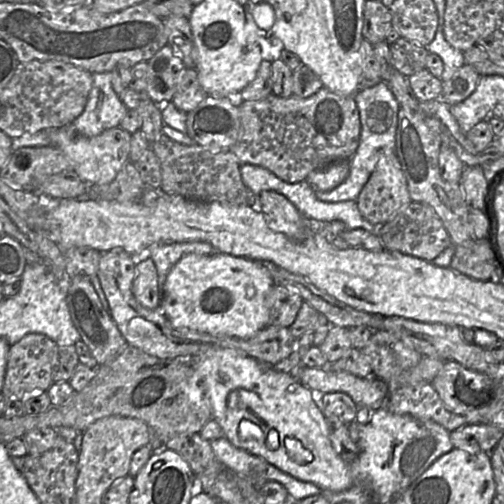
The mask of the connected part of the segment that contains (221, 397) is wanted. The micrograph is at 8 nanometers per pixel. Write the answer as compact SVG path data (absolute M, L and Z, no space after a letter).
M201 343L199 350L196 354L192 354L191 358L196 375L198 375L198 381L203 383L206 396L210 402L212 409L212 419L221 426L224 432L224 437L227 438L233 446L243 449L252 455L258 456L264 459L267 463L278 468L279 470L301 481L311 482L321 489L340 492L350 488L353 485L354 481L350 461L343 458L336 452L331 441L330 427L328 425L327 419L323 411L315 403L314 393L310 388L302 385L298 381L298 379L296 379L290 373L281 371L275 368L273 365L261 362L253 357L241 354L233 349L222 348L207 343Z

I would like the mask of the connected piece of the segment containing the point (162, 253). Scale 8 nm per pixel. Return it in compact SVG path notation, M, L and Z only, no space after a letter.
M191 241L181 243L157 243L150 246L151 259L153 260L158 274L159 287L161 289L161 303L162 303L162 287L172 267L185 255L213 255L218 251L208 242Z

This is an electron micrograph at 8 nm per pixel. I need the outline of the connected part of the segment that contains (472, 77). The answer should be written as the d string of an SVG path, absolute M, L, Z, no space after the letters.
M464 64L446 82L442 82L440 99L449 106L464 101L476 89L480 77L472 66Z

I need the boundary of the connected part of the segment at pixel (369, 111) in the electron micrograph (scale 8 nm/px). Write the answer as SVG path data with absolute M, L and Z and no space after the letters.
M386 82L363 88L354 95L359 110L361 134L359 146L348 160L350 172L343 183L330 191L315 191L317 199L323 202L356 201L362 188L369 180L384 151L395 151L399 103Z

